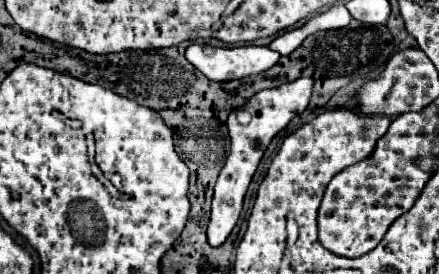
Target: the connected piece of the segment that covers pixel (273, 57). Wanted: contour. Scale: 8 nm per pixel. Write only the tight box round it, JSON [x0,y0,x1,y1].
[185,44,281,82]

